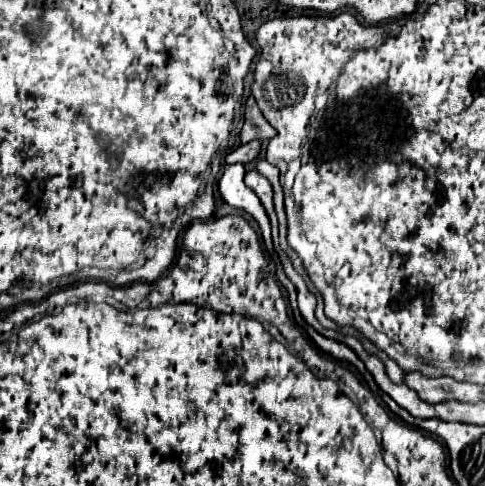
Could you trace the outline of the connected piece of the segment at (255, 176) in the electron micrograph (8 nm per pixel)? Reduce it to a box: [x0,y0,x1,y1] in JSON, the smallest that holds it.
[245,170,277,242]

